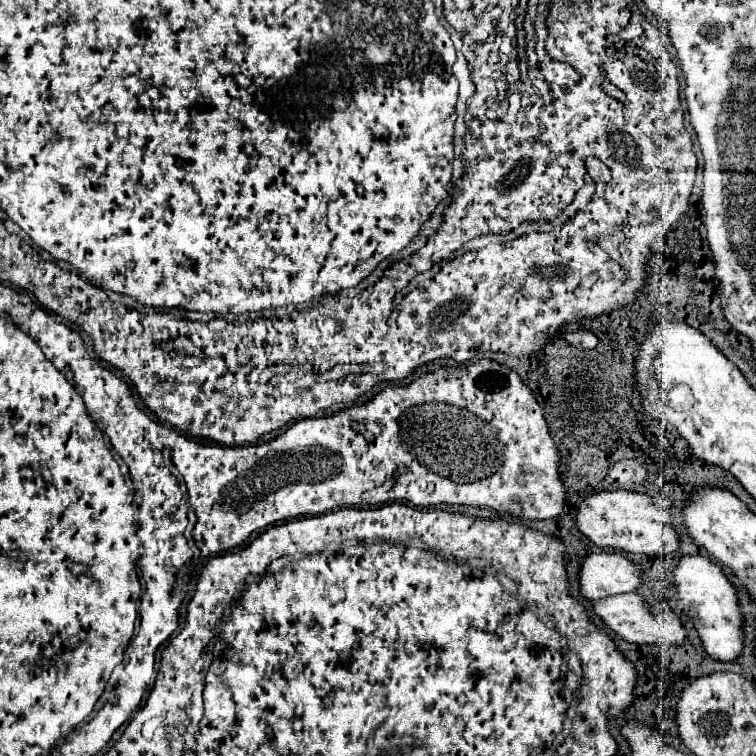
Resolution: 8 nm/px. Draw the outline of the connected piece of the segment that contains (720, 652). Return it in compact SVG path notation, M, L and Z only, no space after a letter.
M704 555L682 557L678 567L674 569L674 581L678 591L676 605L680 611L686 611L690 617L696 617L692 619L692 623L702 637L706 653L718 661L738 659L744 647L744 617L738 605L736 587L724 575L722 565Z

